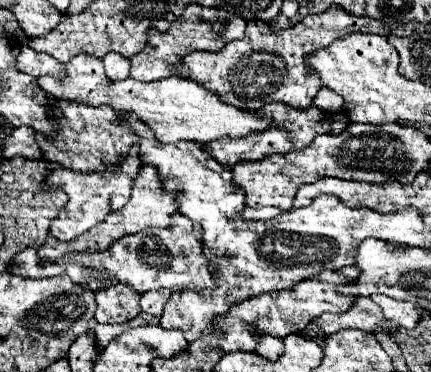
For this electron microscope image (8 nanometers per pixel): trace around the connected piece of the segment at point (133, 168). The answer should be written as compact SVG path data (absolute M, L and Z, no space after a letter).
M133 144L133 148L129 150L129 154L123 160L123 166L119 170L103 170L103 172L83 174L83 172L69 170L69 168L57 168L49 174L45 188L59 186L69 196L69 204L63 208L63 212L71 218L71 240L77 238L79 234L87 232L95 224L103 222L109 212L119 210L123 204L127 204L127 200L131 196L131 186L133 186L133 180L135 180L139 168L141 168L141 158L137 156L137 144Z

